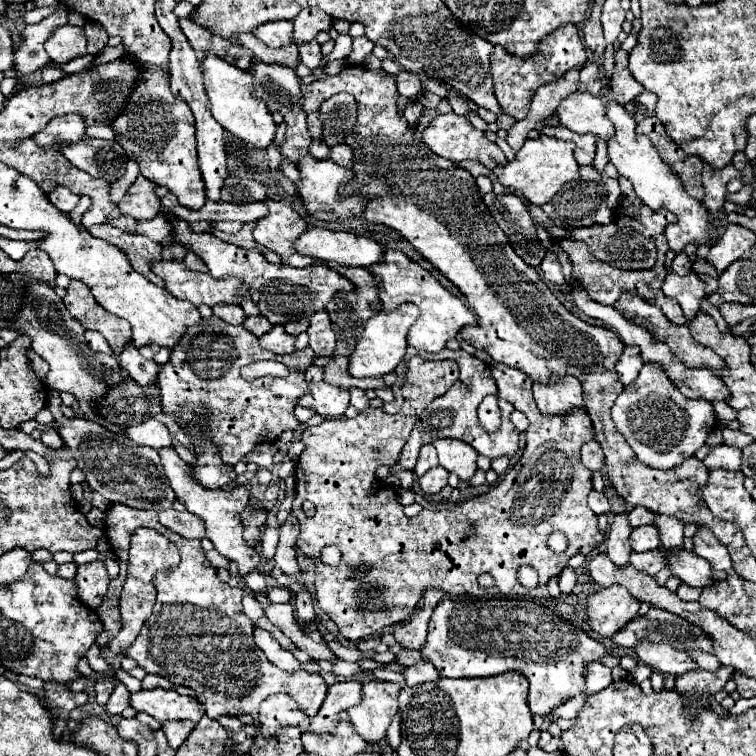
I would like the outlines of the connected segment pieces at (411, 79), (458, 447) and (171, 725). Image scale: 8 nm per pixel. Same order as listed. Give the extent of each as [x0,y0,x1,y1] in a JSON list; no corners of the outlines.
[[397,70,421,98],[433,438,477,480],[163,722,195,748]]

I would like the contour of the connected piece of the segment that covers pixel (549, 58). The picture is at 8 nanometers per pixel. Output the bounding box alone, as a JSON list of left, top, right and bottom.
[491,24,585,120]

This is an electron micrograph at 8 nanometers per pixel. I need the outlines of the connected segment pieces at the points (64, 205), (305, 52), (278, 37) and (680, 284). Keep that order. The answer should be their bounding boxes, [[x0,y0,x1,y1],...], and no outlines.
[[49,186,79,212],[297,40,323,68],[253,22,293,48],[663,272,705,320]]

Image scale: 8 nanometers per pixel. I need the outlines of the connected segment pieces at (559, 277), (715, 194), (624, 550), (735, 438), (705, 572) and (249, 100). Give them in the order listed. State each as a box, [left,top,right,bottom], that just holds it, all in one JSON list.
[[539,252,565,286],[703,164,741,212],[605,514,631,568],[723,428,753,448],[665,548,715,588],[199,54,275,148]]

